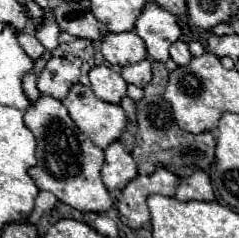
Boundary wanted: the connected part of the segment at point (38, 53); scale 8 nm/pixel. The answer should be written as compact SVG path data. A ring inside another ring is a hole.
M21 33L21 35L17 35L17 39L19 39L19 45L23 47L23 51L29 53L31 59L41 59L41 57L43 57L45 47L35 39L35 35L31 35L31 33Z

